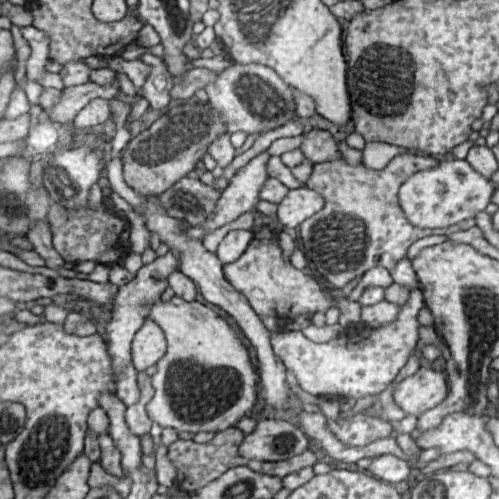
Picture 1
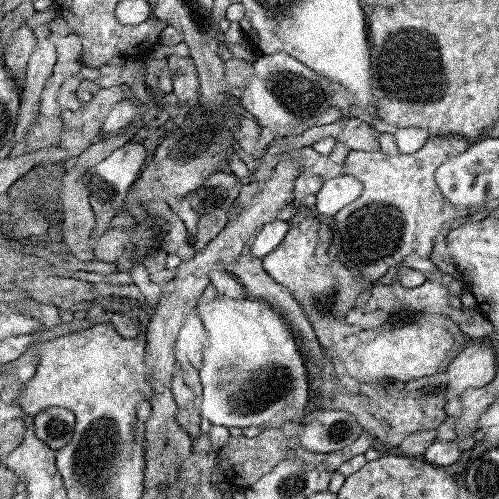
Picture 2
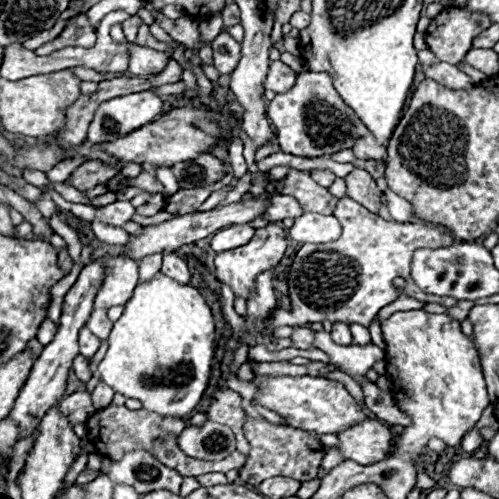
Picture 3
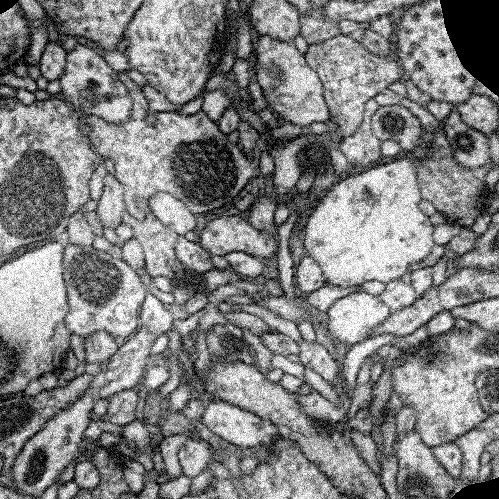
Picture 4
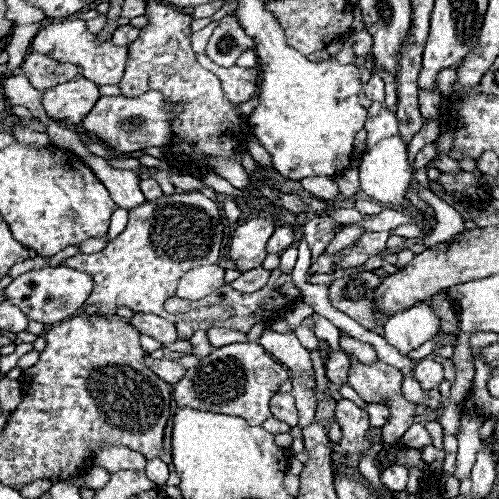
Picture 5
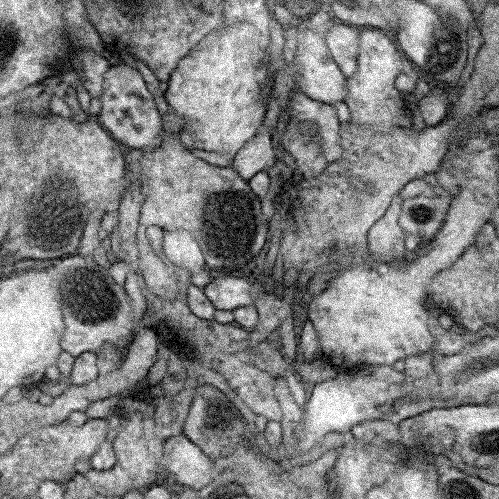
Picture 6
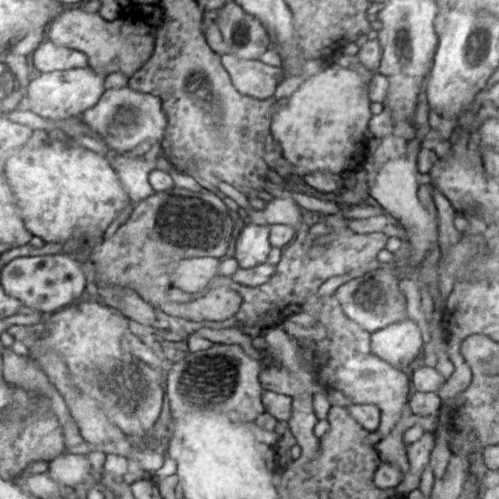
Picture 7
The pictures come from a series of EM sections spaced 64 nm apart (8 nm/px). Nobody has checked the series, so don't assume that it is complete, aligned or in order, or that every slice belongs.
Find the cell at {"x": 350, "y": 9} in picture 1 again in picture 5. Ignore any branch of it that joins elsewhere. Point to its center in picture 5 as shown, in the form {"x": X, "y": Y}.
{"x": 113, "y": 457}

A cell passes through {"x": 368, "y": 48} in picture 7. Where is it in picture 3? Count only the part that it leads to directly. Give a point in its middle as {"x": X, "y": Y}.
{"x": 78, "y": 407}

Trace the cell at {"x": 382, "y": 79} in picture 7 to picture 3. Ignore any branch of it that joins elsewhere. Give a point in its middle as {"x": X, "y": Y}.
{"x": 90, "y": 344}

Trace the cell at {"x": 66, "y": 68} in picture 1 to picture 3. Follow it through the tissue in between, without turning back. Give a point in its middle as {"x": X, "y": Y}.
{"x": 184, "y": 30}

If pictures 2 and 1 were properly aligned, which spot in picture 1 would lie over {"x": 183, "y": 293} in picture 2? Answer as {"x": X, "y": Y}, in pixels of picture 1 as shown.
{"x": 141, "y": 295}

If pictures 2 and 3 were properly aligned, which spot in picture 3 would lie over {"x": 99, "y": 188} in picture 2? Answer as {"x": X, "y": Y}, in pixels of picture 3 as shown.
{"x": 102, "y": 120}

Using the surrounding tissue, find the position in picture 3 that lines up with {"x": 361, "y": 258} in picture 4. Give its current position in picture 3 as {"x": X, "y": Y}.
{"x": 148, "y": 321}

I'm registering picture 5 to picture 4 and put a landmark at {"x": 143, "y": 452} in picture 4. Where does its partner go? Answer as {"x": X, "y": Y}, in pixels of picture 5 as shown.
{"x": 401, "y": 419}

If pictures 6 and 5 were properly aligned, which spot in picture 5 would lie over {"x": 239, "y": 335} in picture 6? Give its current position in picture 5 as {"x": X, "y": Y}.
{"x": 294, "y": 250}

